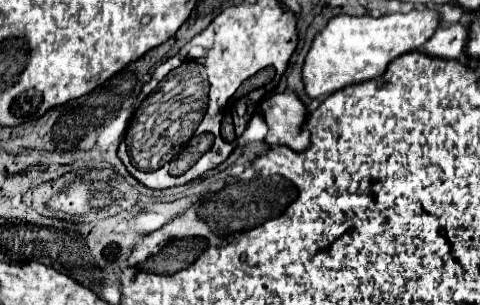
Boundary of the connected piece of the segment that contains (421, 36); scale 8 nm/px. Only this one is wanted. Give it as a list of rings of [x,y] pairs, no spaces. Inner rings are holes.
[[[430,8],[412,10],[408,14],[398,12],[380,18],[348,16],[348,14],[334,16],[332,20],[328,20],[324,30],[320,30],[314,36],[312,46],[304,58],[302,82],[306,96],[320,98],[350,84],[382,76],[390,60],[406,52],[418,50],[436,32],[438,26],[440,26],[440,16]]]

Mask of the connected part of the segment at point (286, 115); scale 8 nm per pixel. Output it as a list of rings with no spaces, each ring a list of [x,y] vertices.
[[[282,92],[270,96],[268,108],[264,110],[264,122],[268,124],[270,132],[266,134],[264,142],[270,146],[284,144],[294,152],[306,150],[306,146],[310,144],[310,134],[302,130],[306,114],[308,110],[296,94]]]

